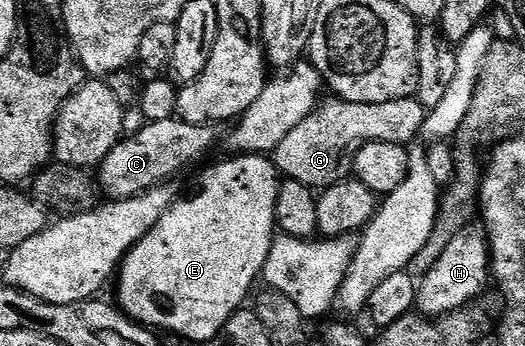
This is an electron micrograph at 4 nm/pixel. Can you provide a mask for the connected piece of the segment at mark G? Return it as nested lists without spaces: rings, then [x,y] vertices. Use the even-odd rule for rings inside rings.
[[[336,96],[330,99],[330,102],[322,101],[311,116],[303,120],[303,124],[295,124],[295,128],[291,128],[291,132],[287,132],[287,136],[283,136],[271,151],[271,161],[277,167],[278,175],[290,182],[324,188],[348,179],[353,169],[353,158],[365,145],[382,142],[408,147],[409,141],[420,135],[427,113],[426,107],[416,97],[387,100],[383,104],[343,102]]]

